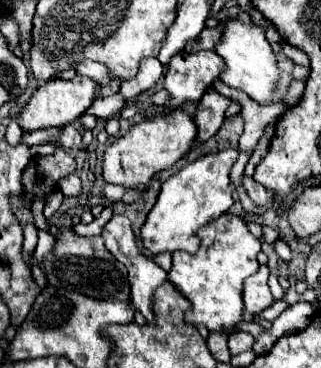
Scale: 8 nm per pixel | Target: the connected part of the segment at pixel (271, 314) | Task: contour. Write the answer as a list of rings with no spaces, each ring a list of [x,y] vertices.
[[[276,301],[272,307],[268,307],[268,309],[264,309],[258,317],[260,319],[266,319],[266,321],[274,321],[281,313],[286,309],[288,305],[284,303],[284,301]]]

